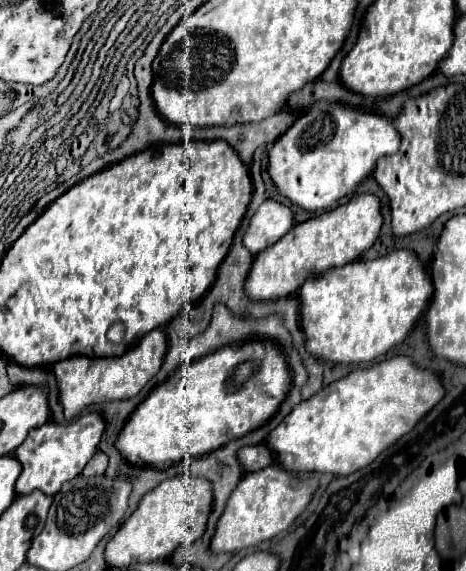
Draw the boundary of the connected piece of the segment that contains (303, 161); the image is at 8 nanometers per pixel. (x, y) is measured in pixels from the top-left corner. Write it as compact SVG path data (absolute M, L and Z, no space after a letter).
M323 100L315 102L275 140L267 172L281 196L307 212L315 212L333 208L343 196L353 194L359 182L373 172L377 158L395 154L399 144L399 134L389 118Z

